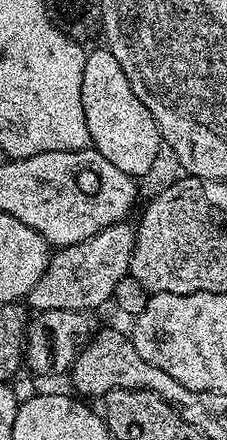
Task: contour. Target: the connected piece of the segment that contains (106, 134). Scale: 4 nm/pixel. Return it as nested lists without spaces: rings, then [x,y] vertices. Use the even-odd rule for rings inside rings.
[[[100,47],[89,52],[84,59],[82,71],[82,111],[86,115],[88,140],[91,148],[97,149],[118,171],[127,177],[141,179],[156,165],[162,150],[160,129],[154,123],[154,115],[146,111],[146,103],[134,95],[134,87],[130,79],[126,79],[126,71],[122,71],[122,63],[114,59],[112,52]]]

